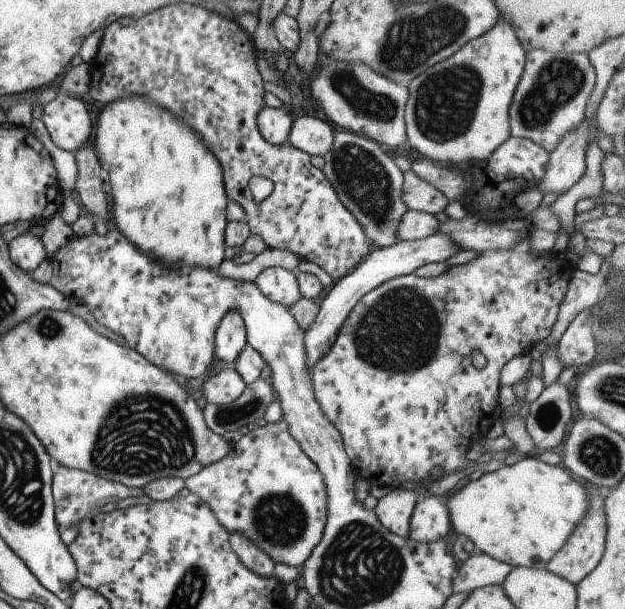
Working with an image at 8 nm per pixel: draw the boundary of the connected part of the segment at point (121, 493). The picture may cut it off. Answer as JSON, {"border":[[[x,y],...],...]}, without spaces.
{"border":[[[66,467],[66,469],[52,471],[51,494],[54,504],[54,521],[58,525],[58,531],[62,532],[108,502],[118,502],[120,499],[139,496],[143,493],[137,488],[126,487],[118,481],[108,481],[108,479]]]}

